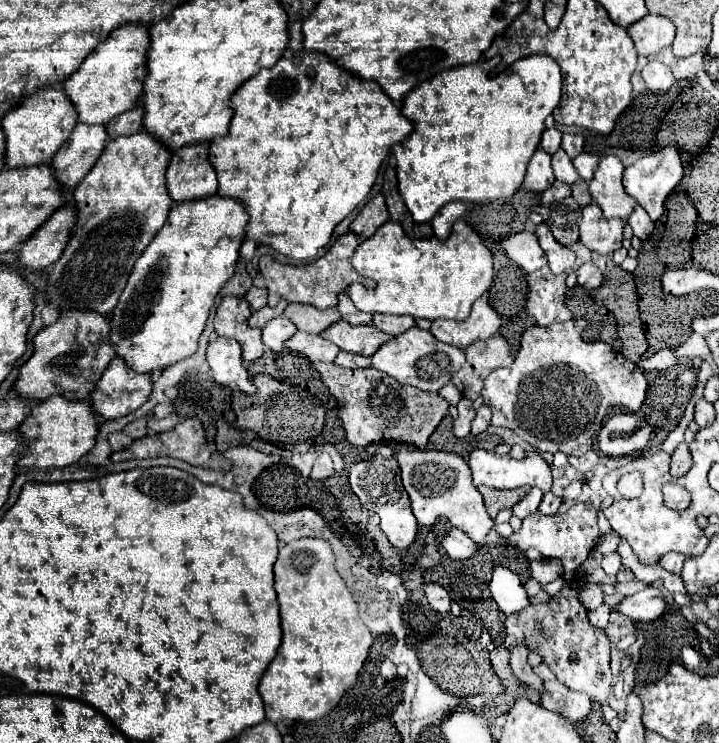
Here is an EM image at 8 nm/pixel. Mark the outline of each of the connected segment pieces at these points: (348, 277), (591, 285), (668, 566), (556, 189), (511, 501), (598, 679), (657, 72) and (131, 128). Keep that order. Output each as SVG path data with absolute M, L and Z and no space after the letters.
M349 231L349 233L341 235L321 259L317 259L309 265L283 265L283 263L275 261L271 255L263 255L259 259L259 271L265 277L265 283L269 289L269 305L277 305L281 299L285 299L289 303L307 303L317 309L327 309L327 307L335 307L337 295L355 281L365 285L367 289L373 289L375 281L361 277L359 273L355 273L355 269L351 265L351 257L353 257L357 245L359 245L357 235Z
M585 263L585 265L581 265L577 269L577 283L583 289L587 289L587 291L597 289L601 285L601 281L603 281L603 275L601 275L601 271L593 263Z
M667 553L663 559L661 559L661 567L669 573L681 573L681 567L683 567L683 561L685 561L685 555L681 553Z
M555 181L545 193L543 193L543 203L553 203L553 201L561 201L563 197L569 197L571 195L571 187L567 183L561 183L561 181Z
M481 487L479 489L483 499L485 499L485 507L487 507L487 513L495 519L497 513L505 507L513 507L517 505L527 493L529 489L527 487L519 487L515 491L499 491L499 489L489 489L489 487Z
M565 585L549 603L529 605L521 613L509 615L505 621L505 645L525 643L529 649L543 655L543 661L551 667L561 683L573 691L587 693L593 701L605 703L611 695L613 675L609 669L611 643L603 629L593 629L587 619L587 611L577 599L577 593Z
M649 61L643 67L641 77L645 79L647 89L653 91L653 93L665 93L675 83L673 73L669 71L669 67L663 65L663 63L659 63L659 61Z
M137 105L133 109L129 109L127 113L121 113L119 117L113 117L107 123L107 131L109 131L109 139L121 137L121 135L133 135L139 129L143 129L143 105Z

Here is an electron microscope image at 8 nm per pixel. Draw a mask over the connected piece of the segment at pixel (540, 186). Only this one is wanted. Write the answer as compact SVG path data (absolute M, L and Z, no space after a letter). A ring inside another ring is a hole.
M537 149L535 155L533 155L531 161L529 161L523 187L525 187L527 191L537 191L537 193L541 193L541 191L547 189L553 181L555 181L555 175L553 175L553 169L551 169L551 155L545 153L543 149Z

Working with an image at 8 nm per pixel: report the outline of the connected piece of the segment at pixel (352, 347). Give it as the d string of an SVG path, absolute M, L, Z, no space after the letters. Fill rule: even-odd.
M337 321L321 333L323 339L333 341L339 349L355 355L371 357L383 343L393 339L391 335L375 329L373 325L351 327L347 321Z

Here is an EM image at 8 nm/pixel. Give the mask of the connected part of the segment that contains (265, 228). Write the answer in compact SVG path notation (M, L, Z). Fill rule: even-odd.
M285 51L281 61L271 67L271 69L263 69L259 71L259 75L251 77L249 81L245 81L231 97L231 103L235 107L235 115L229 127L229 133L223 137L215 137L215 141L209 142L209 161L213 163L215 171L217 171L217 179L219 179L219 195L223 197L235 197L239 201L243 201L247 213L251 215L251 221L245 229L247 239L251 241L259 241L265 245L271 245L273 249L277 249L279 253L297 259L297 261L307 261L307 259L315 259L319 255L319 251L323 247L327 247L327 243L331 241L331 233L333 229L367 197L367 193L371 191L379 167L385 159L385 155L389 153L389 149L395 143L401 143L405 137L409 137L413 133L413 121L407 119L399 107L395 107L395 103L389 101L387 93L383 93L381 85L375 81L363 81L357 75L351 75L351 71L343 69L333 57L327 57L327 53L315 53L315 51Z

